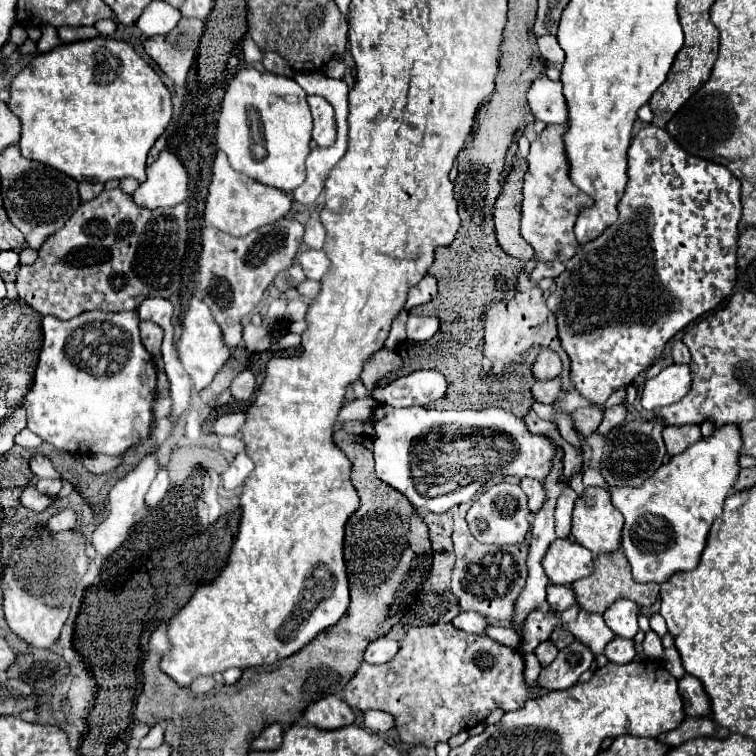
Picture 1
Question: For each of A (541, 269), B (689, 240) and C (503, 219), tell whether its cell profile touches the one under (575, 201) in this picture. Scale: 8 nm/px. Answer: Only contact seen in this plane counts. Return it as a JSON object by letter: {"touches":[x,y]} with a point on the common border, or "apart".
{"A":{"touches":[549,261]},"B":{"touches":[573,254]},"C":{"touches":[520,212]}}

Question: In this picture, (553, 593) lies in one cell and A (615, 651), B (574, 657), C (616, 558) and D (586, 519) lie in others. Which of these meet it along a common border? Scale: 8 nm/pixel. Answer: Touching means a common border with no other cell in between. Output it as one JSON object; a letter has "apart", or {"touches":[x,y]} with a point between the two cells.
{"A":"apart","B":"apart","C":{"touches":[573,593]},"D":"apart"}

